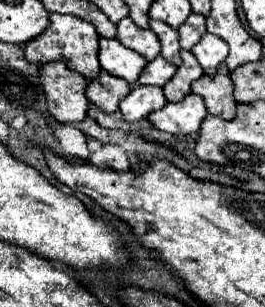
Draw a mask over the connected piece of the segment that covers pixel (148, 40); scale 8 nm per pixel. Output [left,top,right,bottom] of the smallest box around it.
[116,17,160,61]

